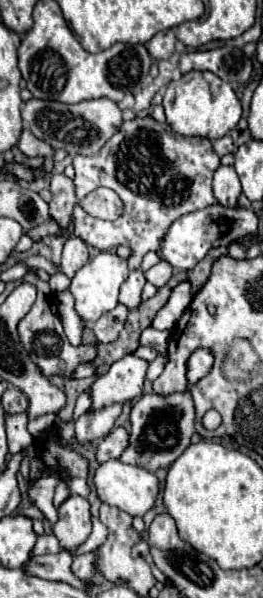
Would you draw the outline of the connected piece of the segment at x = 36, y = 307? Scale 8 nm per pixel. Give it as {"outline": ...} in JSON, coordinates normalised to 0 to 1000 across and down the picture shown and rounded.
{"outline":[[[99,460],[84,470],[99,473],[122,473],[137,477],[144,483],[144,500],[137,507],[122,510],[114,523],[76,537],[68,543],[68,560],[76,560],[76,570],[91,577],[91,584],[106,587],[114,600],[160,617],[160,624],[175,630],[205,630],[205,627],[228,627],[228,630],[251,630],[251,634],[274,634],[281,630],[281,620],[297,610],[312,607],[342,607],[365,600],[365,580],[357,577],[327,577],[327,574],[304,574],[297,580],[281,580],[243,550],[236,550],[236,540],[228,540],[228,530],[221,530],[221,513],[213,513],[213,500],[190,487],[175,487],[175,473],[137,463],[137,460]]]}

